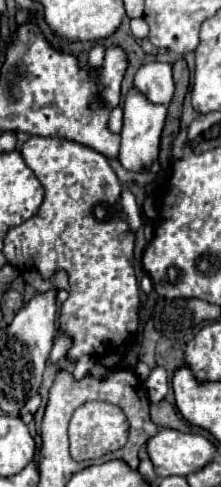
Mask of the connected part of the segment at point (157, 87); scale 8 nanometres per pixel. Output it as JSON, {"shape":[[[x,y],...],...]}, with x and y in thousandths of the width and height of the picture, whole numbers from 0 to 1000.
{"shape":[[[665,129],[611,154],[611,179],[683,211],[765,216],[792,175],[765,129]]]}

